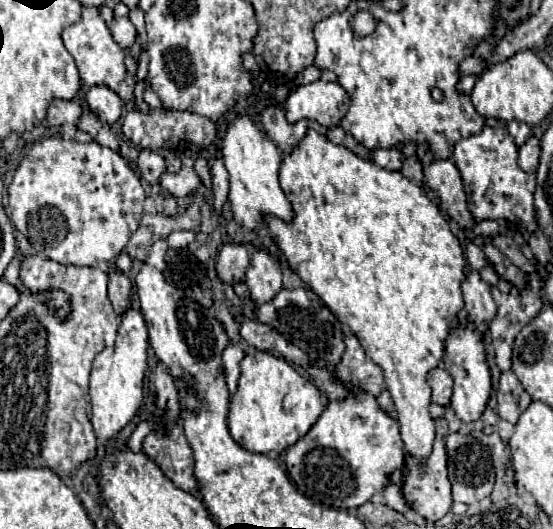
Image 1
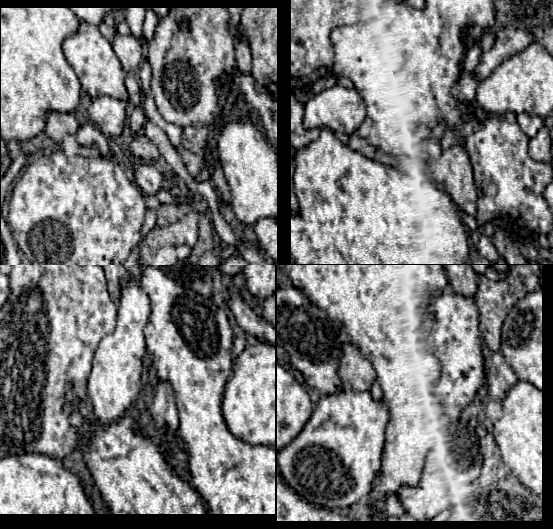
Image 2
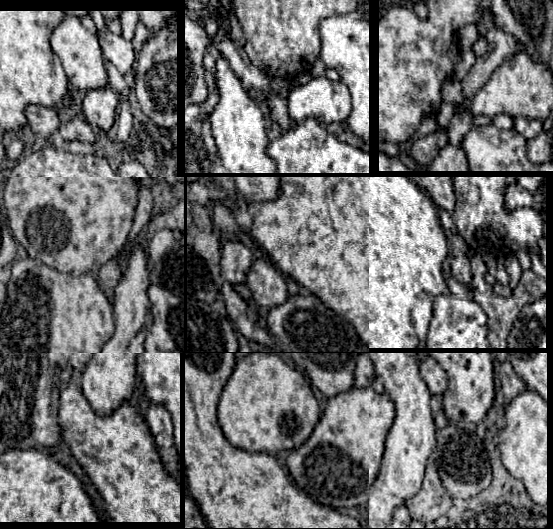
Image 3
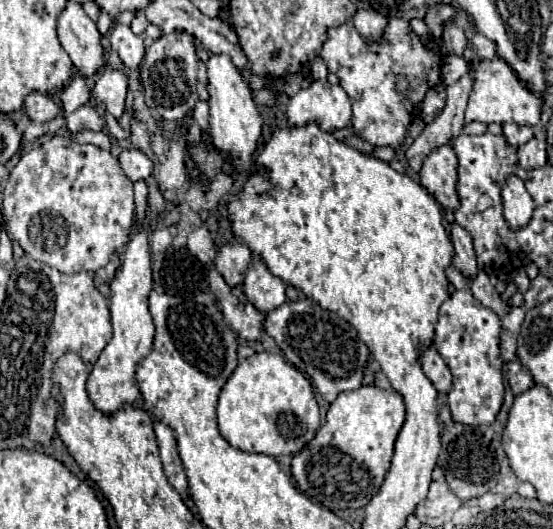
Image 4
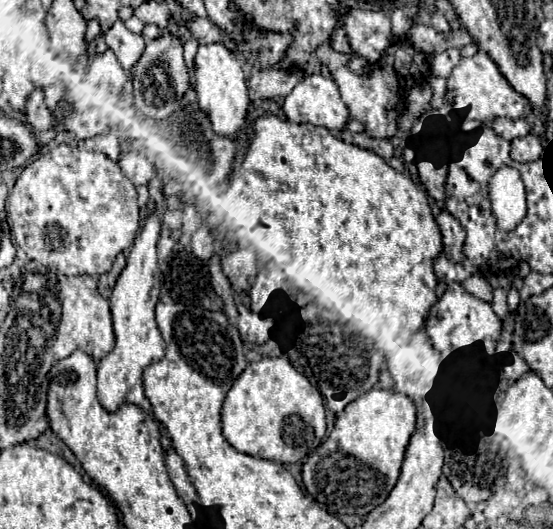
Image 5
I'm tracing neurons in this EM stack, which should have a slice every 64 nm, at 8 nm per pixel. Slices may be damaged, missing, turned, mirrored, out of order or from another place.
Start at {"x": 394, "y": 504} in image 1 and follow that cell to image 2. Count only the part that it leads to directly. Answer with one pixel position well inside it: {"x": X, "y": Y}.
{"x": 393, "y": 507}

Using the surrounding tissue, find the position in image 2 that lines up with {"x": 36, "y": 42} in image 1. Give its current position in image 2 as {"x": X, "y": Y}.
{"x": 39, "y": 56}

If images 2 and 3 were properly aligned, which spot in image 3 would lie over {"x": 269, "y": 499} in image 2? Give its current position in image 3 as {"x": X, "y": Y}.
{"x": 268, "y": 506}

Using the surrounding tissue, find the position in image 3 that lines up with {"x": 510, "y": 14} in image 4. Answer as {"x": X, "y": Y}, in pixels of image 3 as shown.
{"x": 519, "y": 9}

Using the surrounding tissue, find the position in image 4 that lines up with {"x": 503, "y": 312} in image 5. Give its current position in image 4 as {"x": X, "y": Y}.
{"x": 509, "y": 317}

